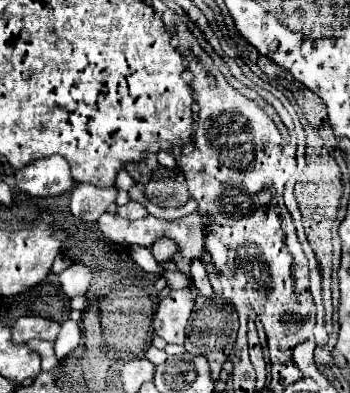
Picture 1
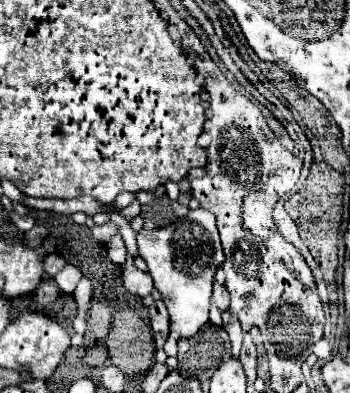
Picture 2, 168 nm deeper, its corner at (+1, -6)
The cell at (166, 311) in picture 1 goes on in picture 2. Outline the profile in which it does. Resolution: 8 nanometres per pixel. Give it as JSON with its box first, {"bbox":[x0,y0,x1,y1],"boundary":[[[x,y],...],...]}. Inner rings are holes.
{"bbox":[149,300,169,348],"boundary":[[[155,300],[149,306],[149,322],[151,322],[151,330],[153,330],[157,348],[163,348],[163,344],[169,336],[169,314],[167,314],[167,308],[161,300]]]}

